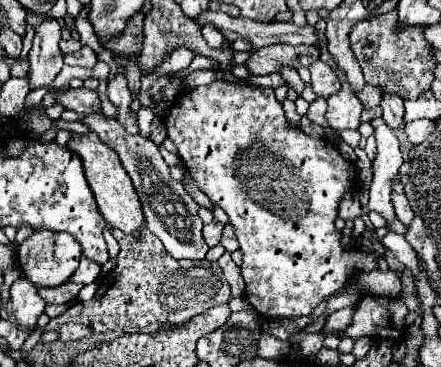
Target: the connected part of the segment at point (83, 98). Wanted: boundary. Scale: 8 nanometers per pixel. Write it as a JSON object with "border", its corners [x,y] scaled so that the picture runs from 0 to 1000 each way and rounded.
{"border":[[[177,237],[177,243],[154,243],[154,248],[122,248],[127,275],[145,292],[145,297],[163,297],[172,308],[218,308],[227,302],[227,270],[218,259],[218,248],[204,248],[195,237]]]}

